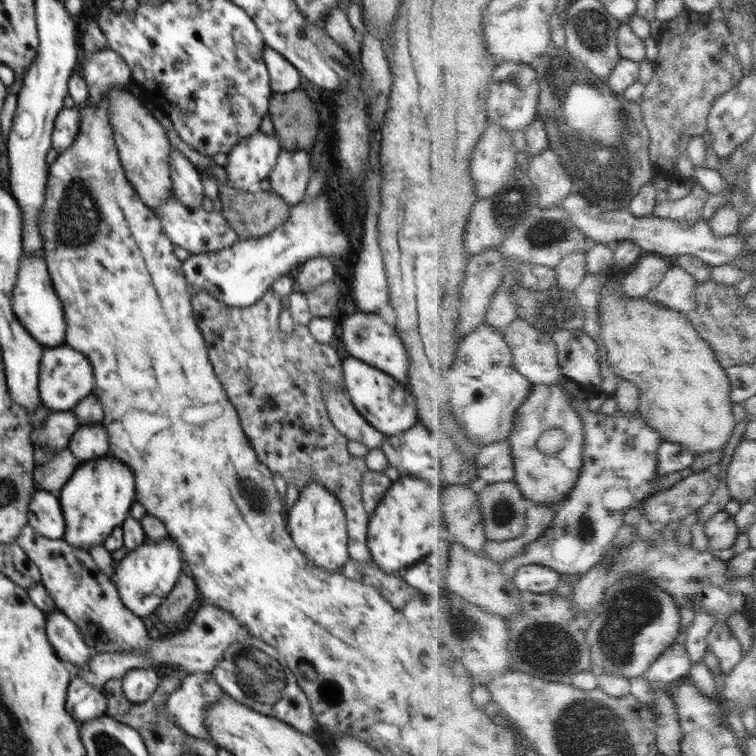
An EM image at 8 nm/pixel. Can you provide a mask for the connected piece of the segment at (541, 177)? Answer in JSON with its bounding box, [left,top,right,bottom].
[529,150,574,208]

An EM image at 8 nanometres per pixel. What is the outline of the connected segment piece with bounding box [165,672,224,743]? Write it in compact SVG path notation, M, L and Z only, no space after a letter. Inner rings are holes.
M200 672L186 675L181 685L170 692L165 700L165 712L170 723L184 730L188 735L213 743L206 732L207 708L219 701L224 694L211 673Z

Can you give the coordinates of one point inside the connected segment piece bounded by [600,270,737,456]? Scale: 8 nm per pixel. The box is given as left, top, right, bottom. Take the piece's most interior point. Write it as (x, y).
(686, 391)

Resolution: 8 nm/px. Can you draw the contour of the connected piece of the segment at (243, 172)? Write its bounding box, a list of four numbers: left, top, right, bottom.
[221,130,281,190]

